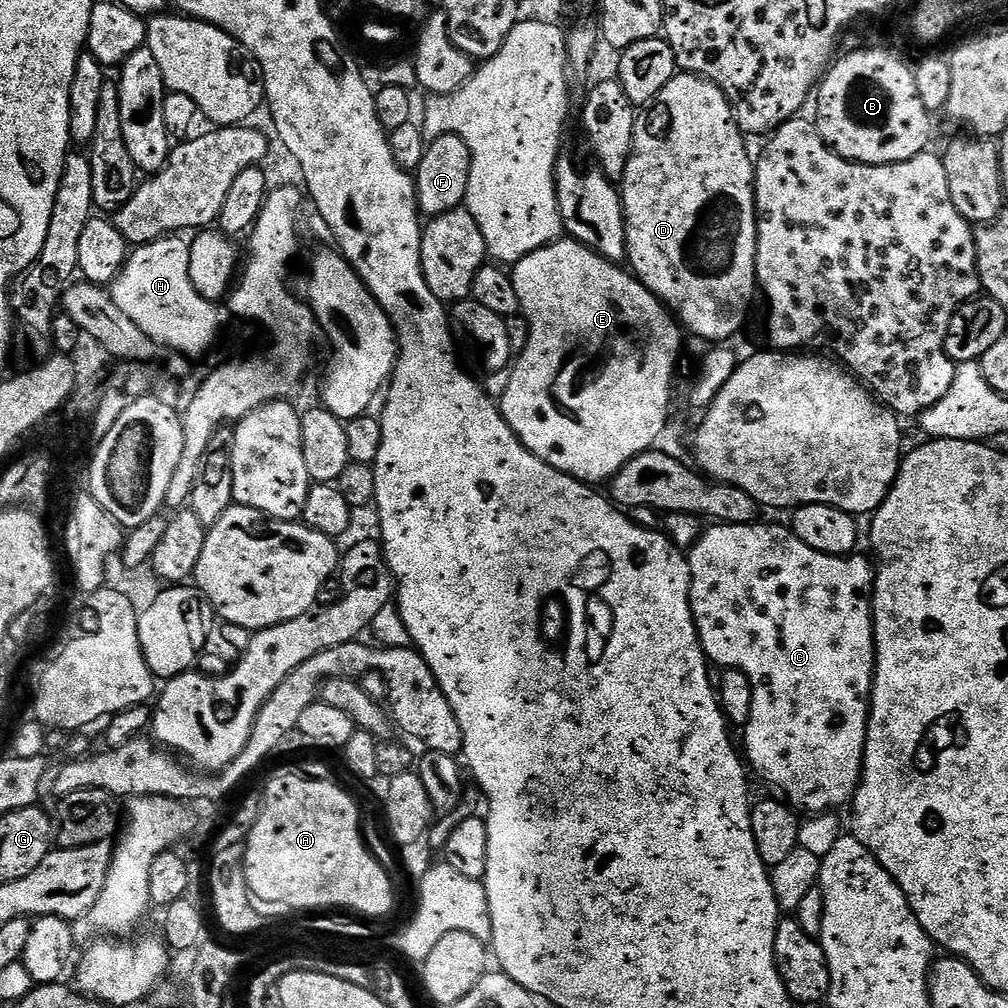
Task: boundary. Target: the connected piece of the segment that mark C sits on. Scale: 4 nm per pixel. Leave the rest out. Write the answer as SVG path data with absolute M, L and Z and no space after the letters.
M757 522L754 524L722 524L713 523L706 531L700 535L700 541L687 553L688 565L690 566L690 574L692 575L692 617L696 619L696 629L700 635L700 645L704 648L704 654L708 657L713 665L721 664L721 669L741 668L748 675L754 690L754 702L750 710L750 718L747 724L743 725L744 732L744 748L746 760L753 769L757 768L770 783L782 791L788 792L787 799L791 801L797 809L805 808L808 814L831 813L833 810L839 810L844 803L847 805L849 801L855 797L856 788L860 785L860 772L864 768L864 747L866 746L866 734L868 733L868 709L870 707L870 697L872 694L872 678L876 674L876 639L872 633L872 594L874 591L874 568L868 560L861 554L853 554L851 556L831 556L830 554L818 554L818 550L810 550L810 546L806 546L806 542L802 542L795 536L788 526L773 526L767 522Z

